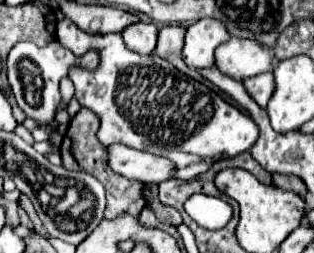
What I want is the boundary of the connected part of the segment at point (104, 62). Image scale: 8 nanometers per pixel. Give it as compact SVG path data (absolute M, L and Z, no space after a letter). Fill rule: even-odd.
M71 20L57 24L57 38L75 56L83 56L87 50L101 54L101 64L95 70L77 68L69 70L67 76L75 84L79 104L99 116L101 128L97 130L97 138L103 146L121 142L133 148L133 140L151 140L151 152L167 156L167 148L177 150L171 158L177 166L187 166L205 158L233 158L255 144L259 130L249 114L225 102L205 84L185 76L155 52L131 52L121 34L87 34ZM79 42L83 42L83 50L79 50ZM179 152L187 154L185 162Z

